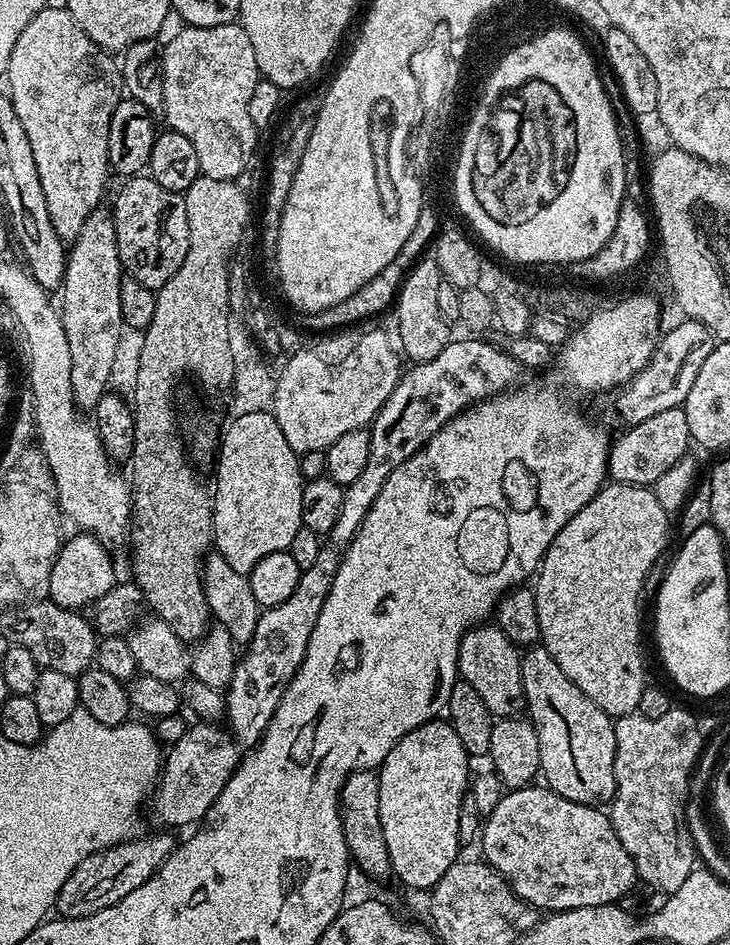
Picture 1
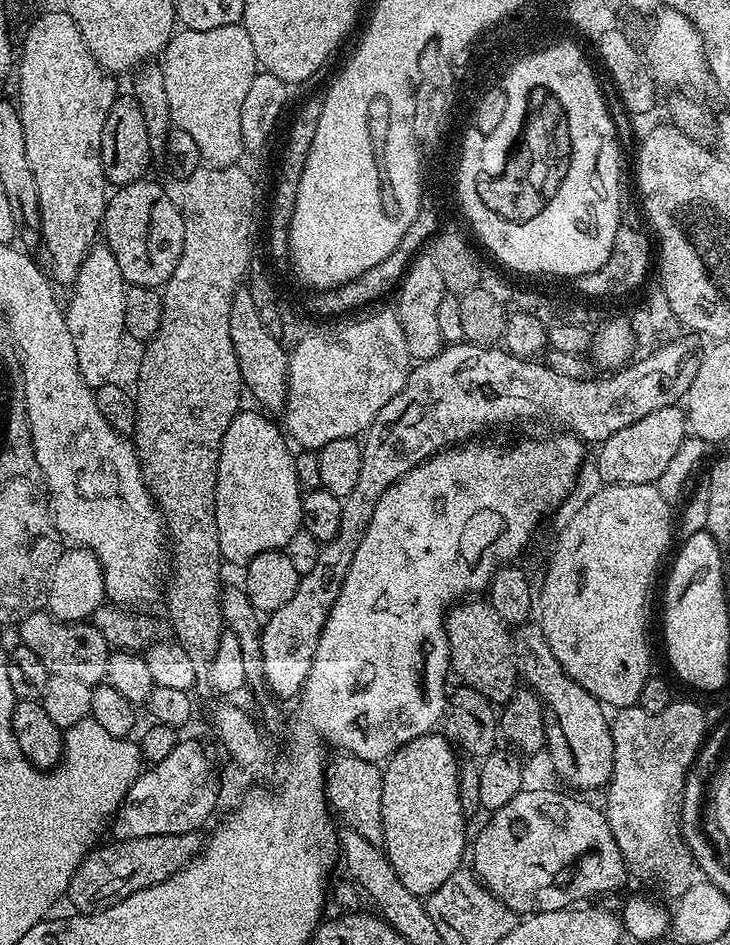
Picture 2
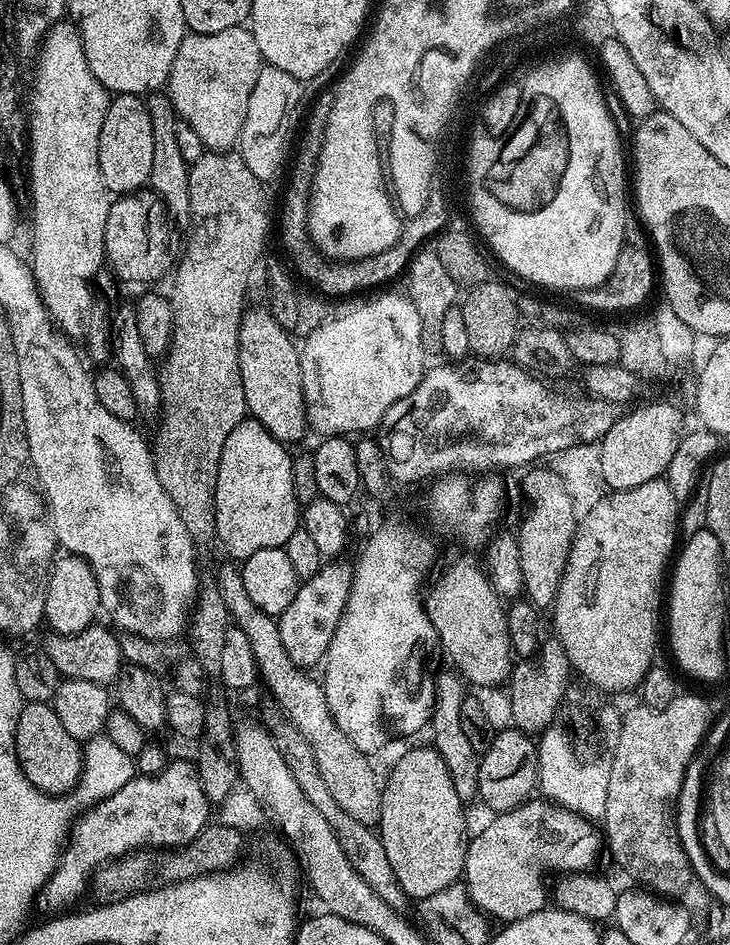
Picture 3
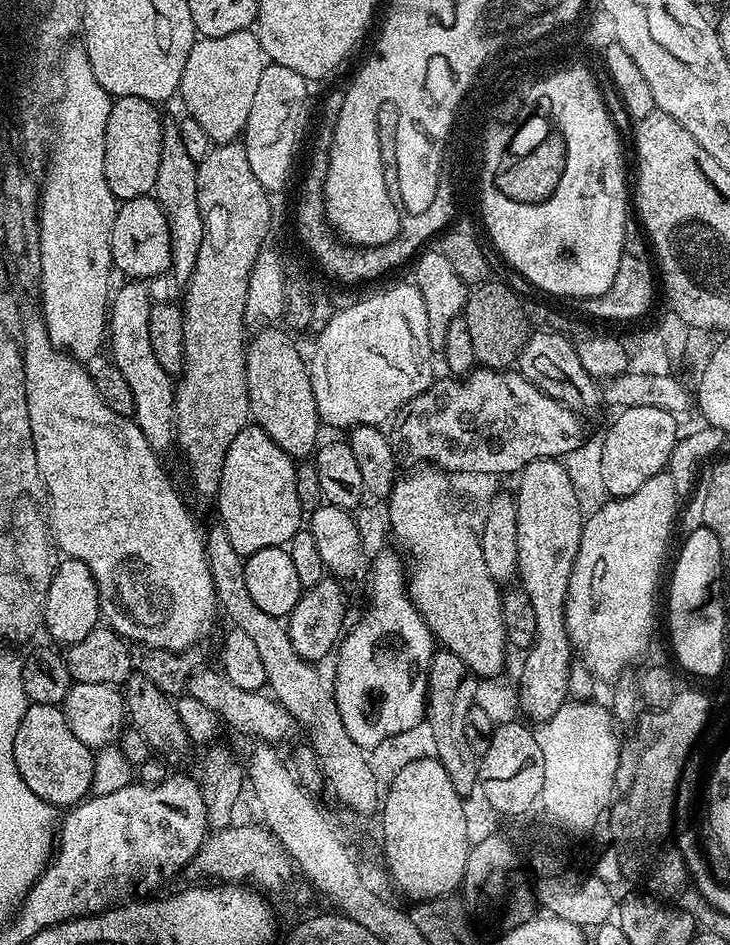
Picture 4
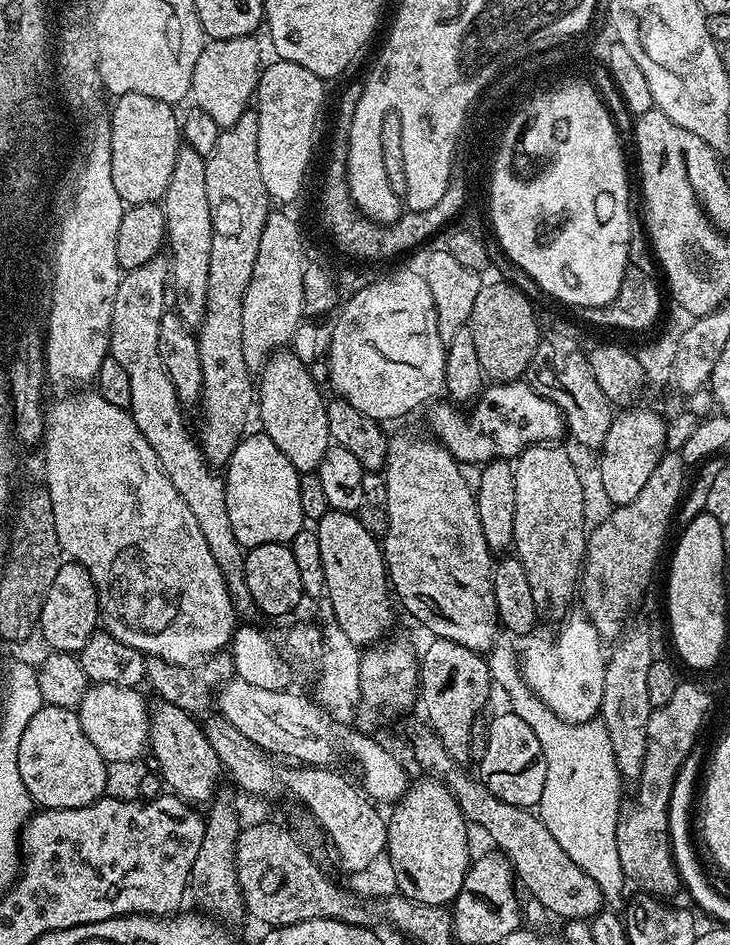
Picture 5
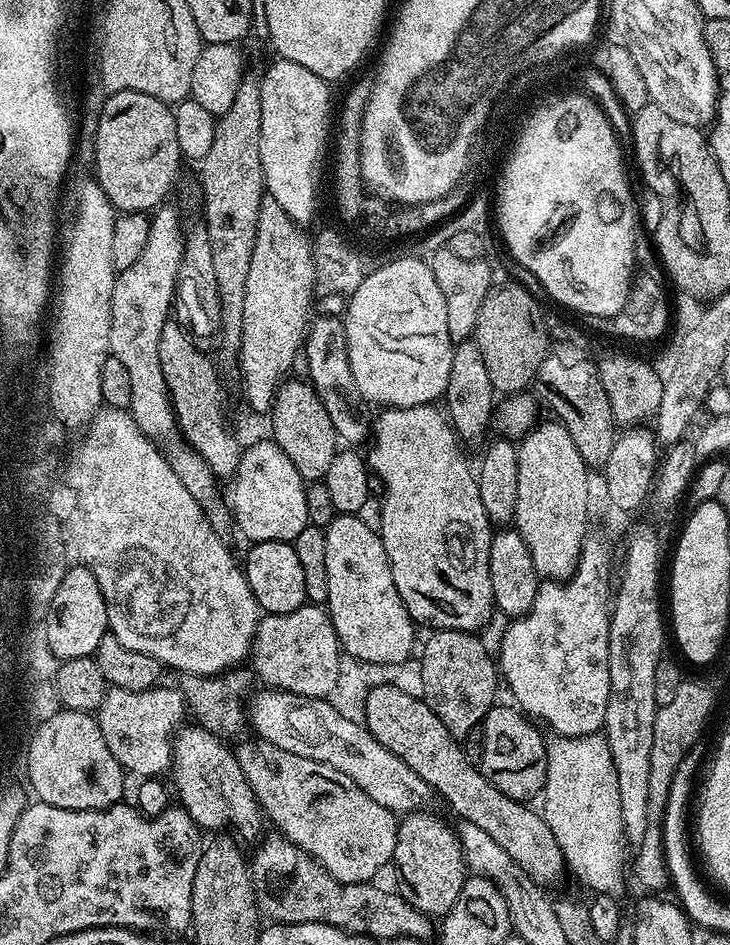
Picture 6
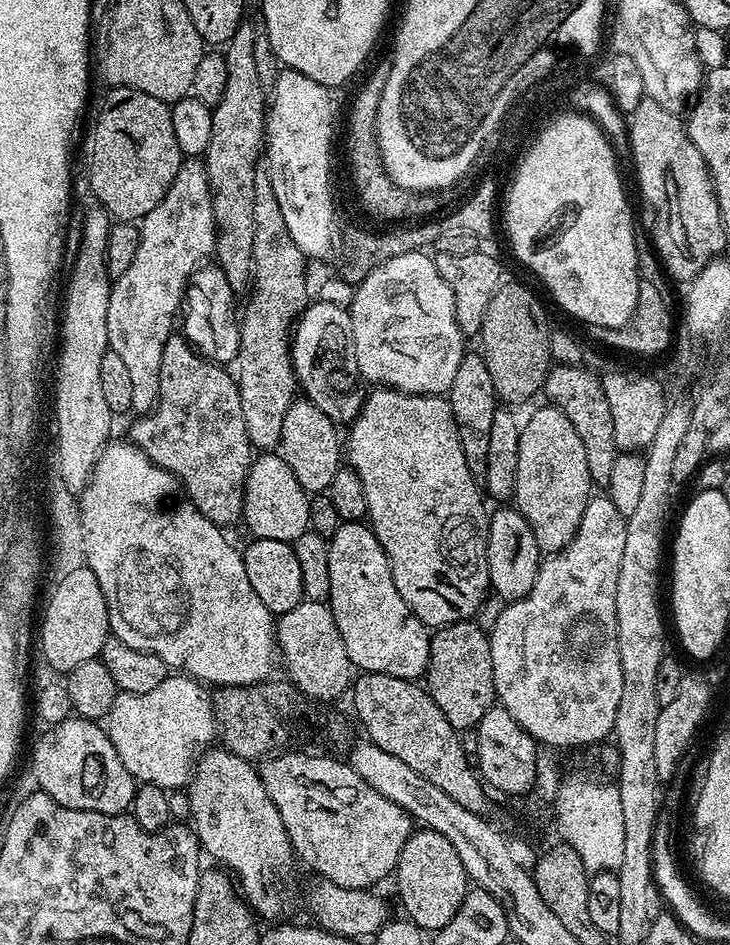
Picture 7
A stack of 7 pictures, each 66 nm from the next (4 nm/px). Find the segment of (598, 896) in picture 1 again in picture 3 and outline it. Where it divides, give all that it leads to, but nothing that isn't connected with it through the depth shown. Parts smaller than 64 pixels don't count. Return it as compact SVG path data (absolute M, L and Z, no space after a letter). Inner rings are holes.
M529 798L517 808L491 817L492 821L468 840L468 849L464 859L463 883L468 889L468 896L477 908L489 917L497 916L500 922L521 920L530 914L543 910L550 900L550 892L544 889L544 872L560 871L560 874L584 874L602 852L602 832L596 828L587 816L580 816L569 808L554 804L547 798Z

